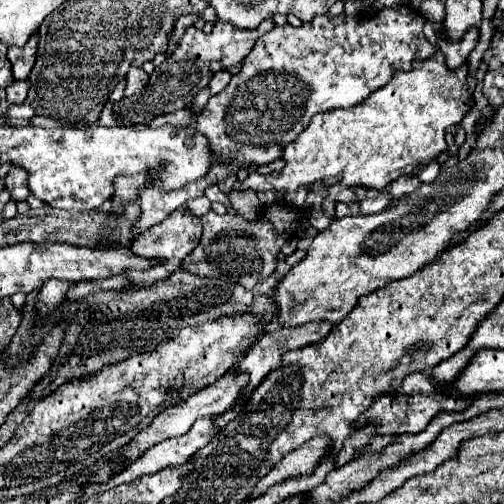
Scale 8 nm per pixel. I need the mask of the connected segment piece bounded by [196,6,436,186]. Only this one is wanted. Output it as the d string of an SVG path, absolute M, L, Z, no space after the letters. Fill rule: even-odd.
M408 6L384 8L384 10L380 10L376 16L354 16L354 18L348 18L348 16L340 14L340 16L330 18L330 16L324 14L324 16L316 16L312 22L306 22L306 24L302 24L302 26L298 26L298 28L294 28L294 26L290 26L290 24L274 26L268 34L264 34L264 36L260 36L260 38L256 40L252 52L250 52L250 54L244 58L244 62L242 62L242 70L232 76L230 84L228 84L220 94L216 94L216 96L212 96L212 98L208 100L208 104L204 106L204 110L200 112L200 116L198 116L198 120L196 120L196 132L200 132L200 134L206 136L208 148L210 148L210 152L214 154L212 166L210 166L210 170L206 172L208 178L204 178L204 176L198 178L200 186L210 186L210 184L214 184L214 182L220 182L220 170L236 170L236 172L238 172L240 168L258 168L258 166L262 166L262 164L272 162L272 158L274 158L274 160L280 158L282 146L288 144L288 142L292 142L292 140L308 126L308 122L310 122L310 118L312 118L314 114L318 114L318 112L328 112L328 110L336 110L336 108L352 108L352 106L360 104L372 90L384 86L384 84L392 78L394 72L398 72L398 70L410 70L412 60L416 60L416 58L418 58L418 60L430 58L430 56L436 52L436 48L426 40L422 28L424 28L424 18L420 16L420 12L416 12L414 8L408 8Z

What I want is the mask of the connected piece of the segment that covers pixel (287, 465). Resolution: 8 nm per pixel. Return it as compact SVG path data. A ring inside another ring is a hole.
M312 438L294 450L292 454L284 458L272 468L272 470L257 483L253 494L250 498L257 498L267 491L268 488L276 483L283 482L294 476L304 476L312 474L312 470L318 466L322 458L326 458L330 452L328 448L328 438Z

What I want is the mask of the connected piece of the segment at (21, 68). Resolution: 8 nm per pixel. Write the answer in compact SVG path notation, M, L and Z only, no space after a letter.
M32 34L32 38L28 40L28 46L22 46L22 48L10 46L8 48L8 60L12 64L12 74L16 80L28 78L28 74L34 66L34 60L36 60L36 44L38 44L38 38L36 38L36 34Z

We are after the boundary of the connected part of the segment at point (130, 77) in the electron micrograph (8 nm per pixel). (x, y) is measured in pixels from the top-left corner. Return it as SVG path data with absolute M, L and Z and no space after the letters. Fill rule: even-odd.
M132 66L132 68L128 70L128 74L126 74L126 90L124 90L124 94L126 94L126 96L132 96L136 90L144 88L146 82L148 82L148 74L146 74L142 68Z

